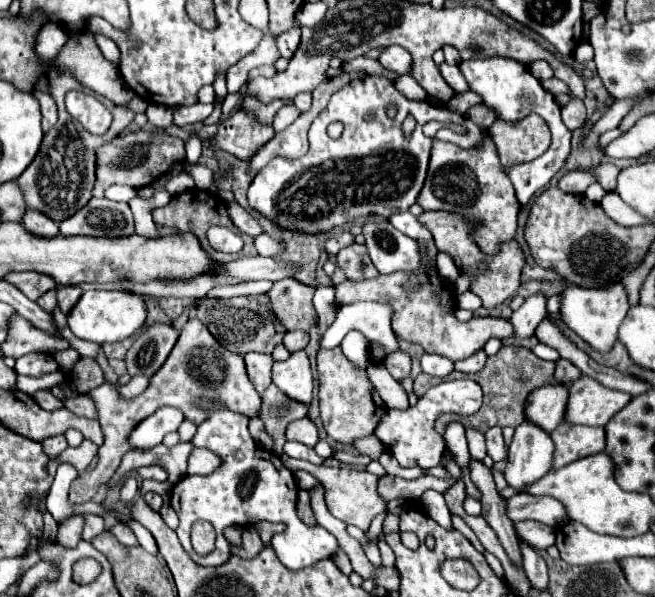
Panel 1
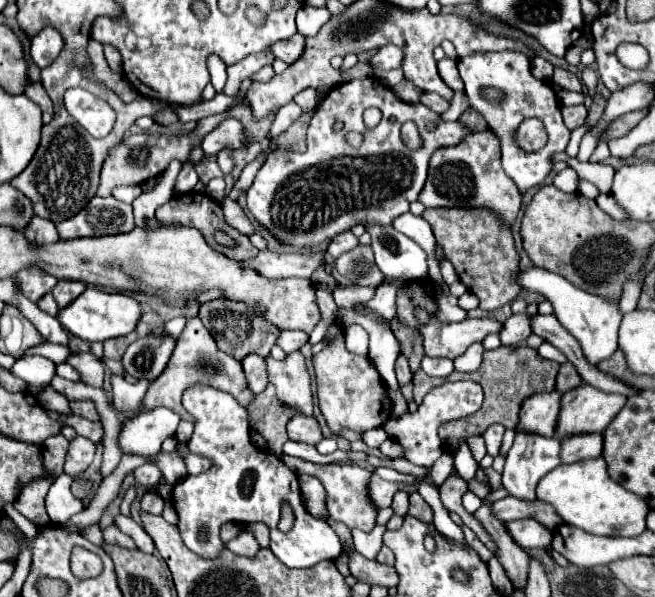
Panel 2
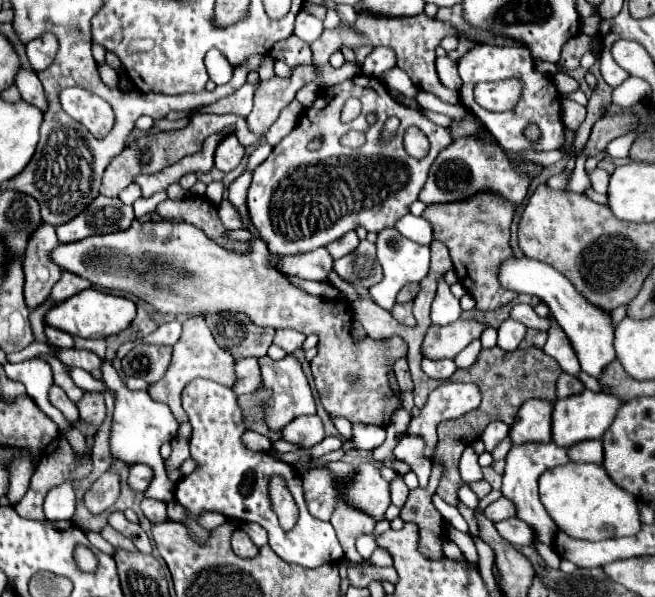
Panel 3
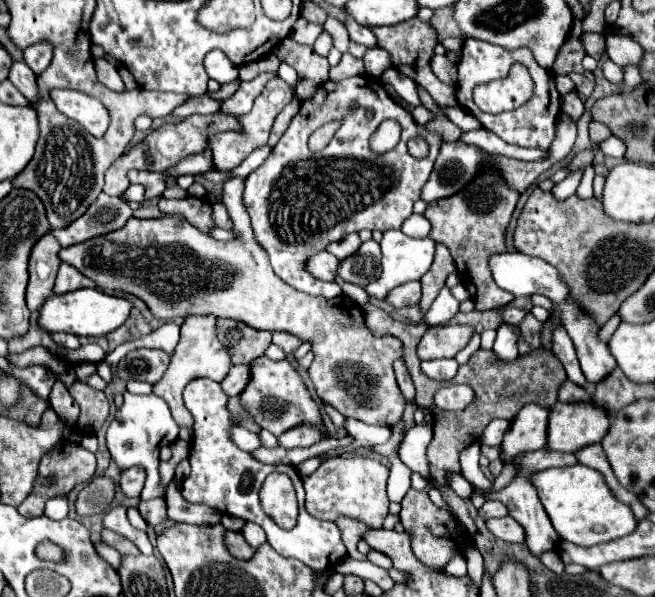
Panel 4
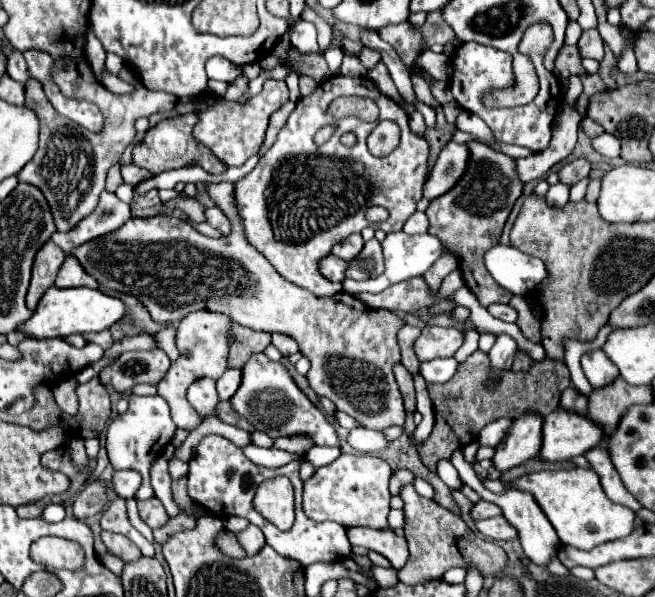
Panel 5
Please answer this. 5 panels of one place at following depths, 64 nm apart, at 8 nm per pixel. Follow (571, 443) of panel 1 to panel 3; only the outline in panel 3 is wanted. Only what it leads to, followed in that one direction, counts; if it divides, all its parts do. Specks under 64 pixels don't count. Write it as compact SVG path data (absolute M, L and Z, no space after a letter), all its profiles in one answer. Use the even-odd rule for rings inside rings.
M586 440L584 444L576 444L576 448L568 448L572 462L584 464L604 464L604 452L600 440Z

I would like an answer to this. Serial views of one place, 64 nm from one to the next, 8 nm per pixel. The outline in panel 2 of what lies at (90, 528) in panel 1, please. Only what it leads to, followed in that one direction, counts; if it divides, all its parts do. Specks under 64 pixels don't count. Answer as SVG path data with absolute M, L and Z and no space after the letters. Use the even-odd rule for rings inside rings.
M94 524L94 526L88 526L88 528L84 528L82 530L82 536L86 538L86 540L90 540L92 544L96 544L96 546L104 546L104 538L102 538L102 530Z

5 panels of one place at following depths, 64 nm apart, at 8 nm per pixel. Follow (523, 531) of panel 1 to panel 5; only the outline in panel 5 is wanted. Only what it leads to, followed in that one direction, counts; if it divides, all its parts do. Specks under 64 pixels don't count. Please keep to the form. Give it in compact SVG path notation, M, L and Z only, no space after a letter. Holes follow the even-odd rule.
M494 516L486 520L476 520L476 530L490 540L512 540L516 538L516 530L504 520L504 516Z

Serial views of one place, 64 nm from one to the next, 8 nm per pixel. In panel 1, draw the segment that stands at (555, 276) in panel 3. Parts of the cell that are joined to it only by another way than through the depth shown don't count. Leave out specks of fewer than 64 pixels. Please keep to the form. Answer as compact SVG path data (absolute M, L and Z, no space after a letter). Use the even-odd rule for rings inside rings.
M616 282L616 284L612 284L608 288L600 288L600 290L566 286L558 292L558 296L560 296L560 320L596 352L602 352L602 354L610 352L618 338L618 326L622 324L628 308L630 308L622 282Z

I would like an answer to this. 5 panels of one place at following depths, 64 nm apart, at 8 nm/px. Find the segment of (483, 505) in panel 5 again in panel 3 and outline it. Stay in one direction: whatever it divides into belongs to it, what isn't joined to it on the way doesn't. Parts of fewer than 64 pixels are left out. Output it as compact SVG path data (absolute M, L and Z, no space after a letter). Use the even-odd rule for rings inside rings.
M498 498L496 502L492 502L492 504L484 510L484 516L490 518L492 522L500 522L500 520L512 518L514 514L516 514L516 508L512 508L512 502L510 502L510 500L504 500L504 498Z

